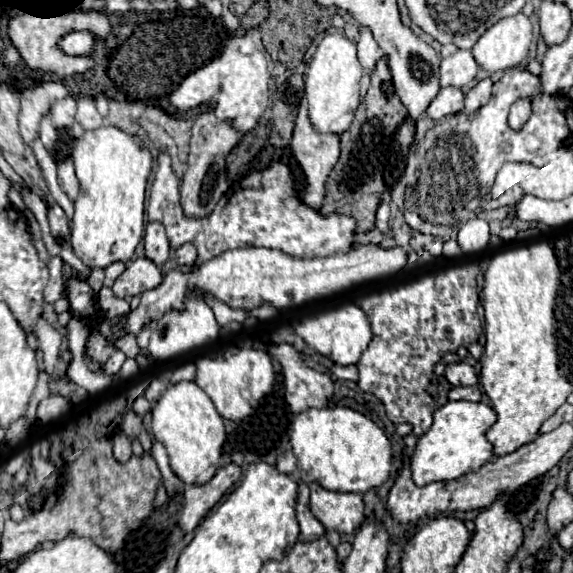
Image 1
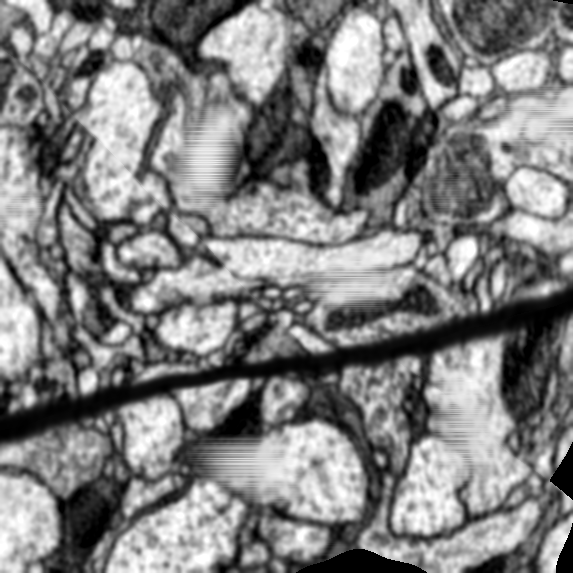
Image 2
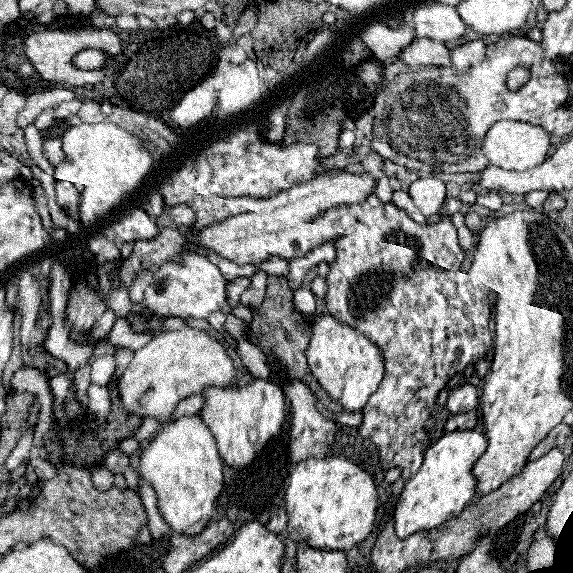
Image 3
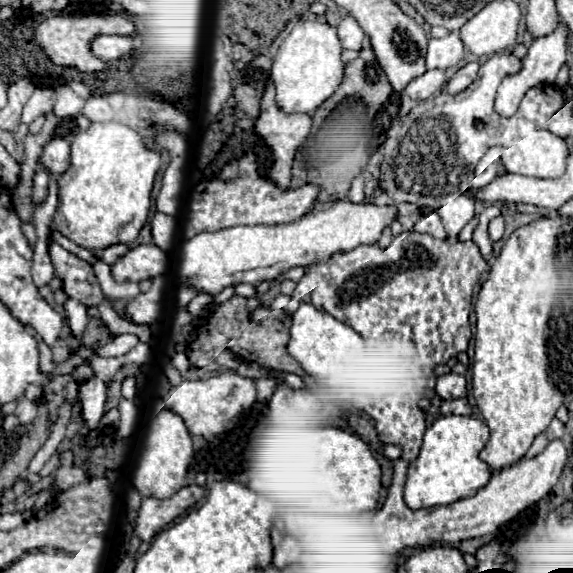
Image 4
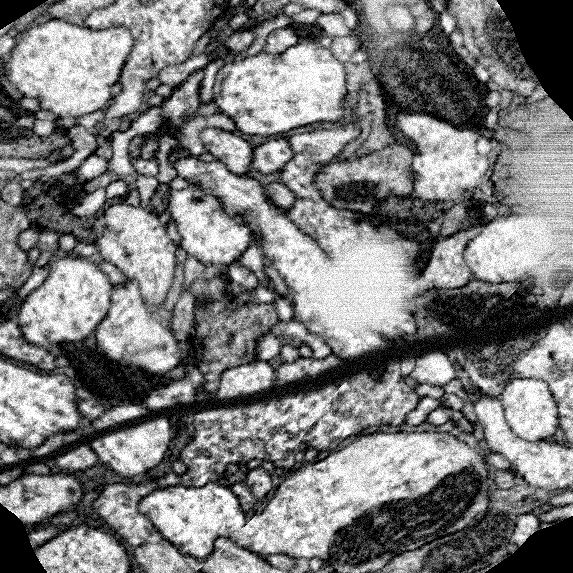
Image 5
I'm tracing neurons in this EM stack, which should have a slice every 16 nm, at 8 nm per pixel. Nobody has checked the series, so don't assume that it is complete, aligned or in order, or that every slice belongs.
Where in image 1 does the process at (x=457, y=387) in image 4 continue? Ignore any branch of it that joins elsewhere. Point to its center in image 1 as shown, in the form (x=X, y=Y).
(x=460, y=375)

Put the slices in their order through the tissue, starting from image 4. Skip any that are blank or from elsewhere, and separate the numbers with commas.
4, 2, 5, 1, 3

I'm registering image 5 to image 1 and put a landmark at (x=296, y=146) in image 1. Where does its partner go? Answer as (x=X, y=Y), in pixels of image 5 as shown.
(x=441, y=247)

